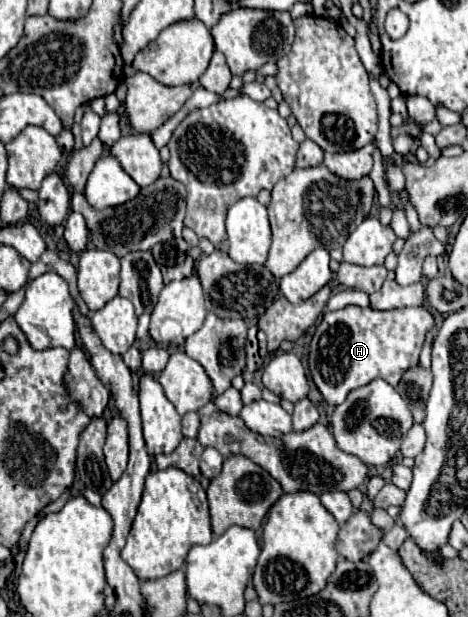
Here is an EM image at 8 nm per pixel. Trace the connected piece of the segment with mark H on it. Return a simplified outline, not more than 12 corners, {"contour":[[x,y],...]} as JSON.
{"contour":[[424,306],[326,312],[308,368],[330,406],[418,364]]}

